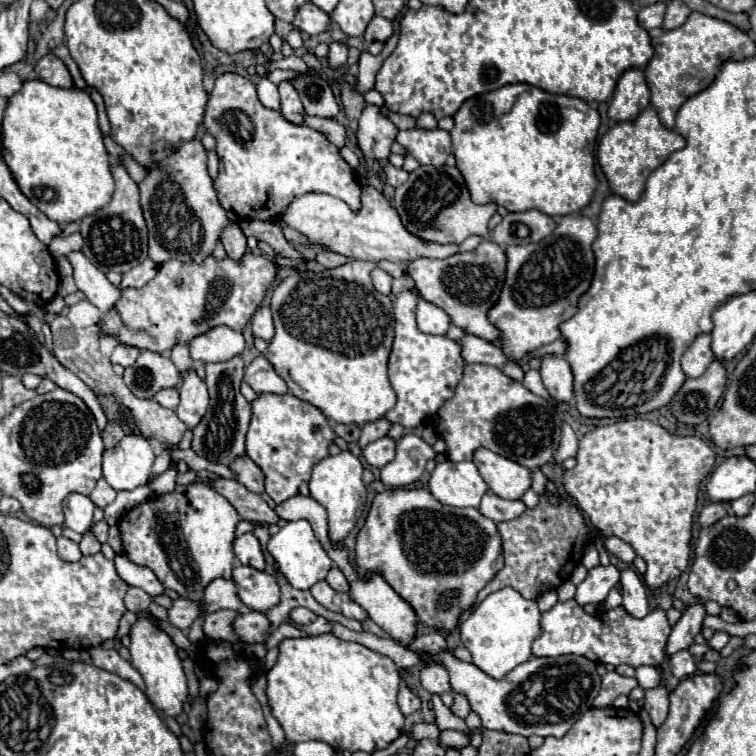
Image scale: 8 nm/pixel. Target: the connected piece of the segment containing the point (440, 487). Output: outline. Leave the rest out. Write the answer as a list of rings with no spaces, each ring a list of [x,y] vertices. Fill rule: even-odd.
[[[445,460],[437,464],[435,470],[431,472],[429,490],[441,504],[455,508],[465,508],[465,506],[477,508],[481,496],[489,488],[479,476],[477,466],[473,462]]]

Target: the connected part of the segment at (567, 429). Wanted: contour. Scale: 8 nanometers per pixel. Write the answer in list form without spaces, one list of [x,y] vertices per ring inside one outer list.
[[[563,420],[563,426],[561,426],[561,442],[559,442],[559,448],[557,448],[557,462],[561,464],[565,458],[575,456],[575,454],[577,454],[577,436],[571,430],[571,426]]]

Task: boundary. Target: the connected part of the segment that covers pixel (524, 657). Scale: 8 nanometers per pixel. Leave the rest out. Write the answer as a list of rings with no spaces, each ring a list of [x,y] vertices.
[[[505,586],[491,592],[469,616],[459,624],[463,646],[471,652],[473,664],[491,678],[503,678],[507,672],[531,658],[531,642],[539,636],[541,612],[535,602],[527,602],[517,590]]]

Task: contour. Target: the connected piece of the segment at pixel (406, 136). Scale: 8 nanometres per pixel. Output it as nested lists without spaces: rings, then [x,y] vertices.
[[[405,130],[397,134],[397,142],[409,150],[409,154],[421,164],[443,166],[451,154],[451,136],[449,132],[435,130]]]

